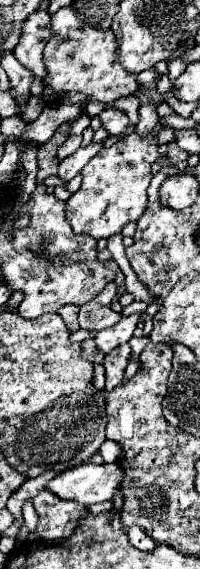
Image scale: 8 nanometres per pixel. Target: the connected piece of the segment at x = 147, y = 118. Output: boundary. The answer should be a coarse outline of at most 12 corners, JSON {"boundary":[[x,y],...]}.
{"boundary":[[152,103],[140,105],[136,131],[140,137],[152,133],[160,119]]}

